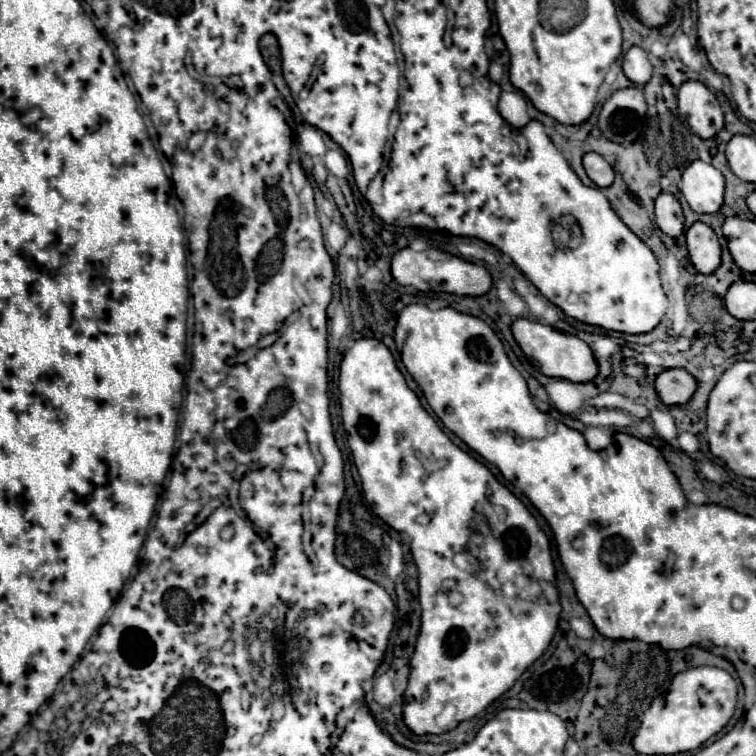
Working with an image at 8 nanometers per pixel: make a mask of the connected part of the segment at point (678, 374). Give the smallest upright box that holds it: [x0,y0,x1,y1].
[655,369,697,405]

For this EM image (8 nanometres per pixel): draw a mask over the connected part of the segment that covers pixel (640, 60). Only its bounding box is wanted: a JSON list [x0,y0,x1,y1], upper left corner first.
[623,47,653,85]

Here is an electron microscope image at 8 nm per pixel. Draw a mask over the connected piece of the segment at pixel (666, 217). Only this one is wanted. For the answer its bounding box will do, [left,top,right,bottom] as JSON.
[655,193,685,237]

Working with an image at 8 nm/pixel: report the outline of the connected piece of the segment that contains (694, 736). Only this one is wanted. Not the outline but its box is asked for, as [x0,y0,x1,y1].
[633,667,737,755]

